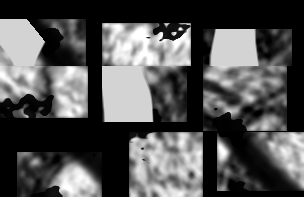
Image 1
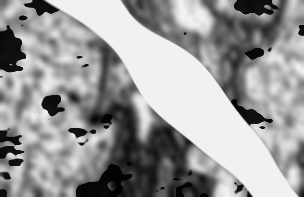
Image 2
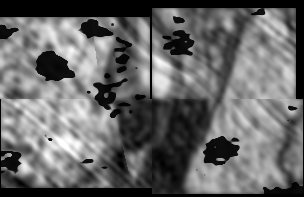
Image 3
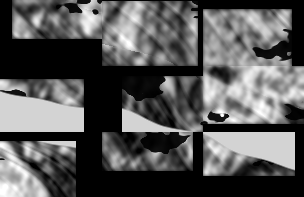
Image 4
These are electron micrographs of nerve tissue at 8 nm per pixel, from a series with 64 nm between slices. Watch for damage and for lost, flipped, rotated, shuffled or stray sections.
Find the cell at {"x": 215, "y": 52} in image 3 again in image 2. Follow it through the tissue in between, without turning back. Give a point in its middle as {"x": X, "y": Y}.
{"x": 227, "y": 71}

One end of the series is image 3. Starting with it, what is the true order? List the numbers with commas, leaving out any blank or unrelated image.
3, 1, 2, 4

